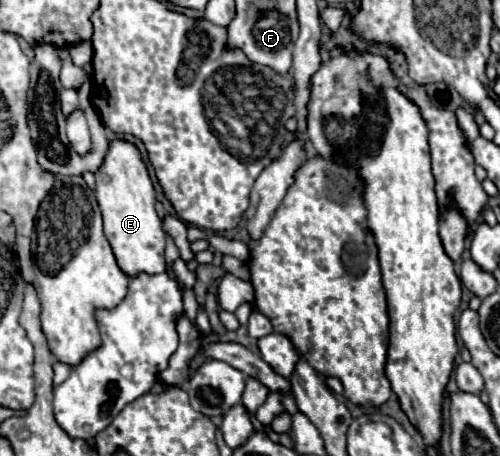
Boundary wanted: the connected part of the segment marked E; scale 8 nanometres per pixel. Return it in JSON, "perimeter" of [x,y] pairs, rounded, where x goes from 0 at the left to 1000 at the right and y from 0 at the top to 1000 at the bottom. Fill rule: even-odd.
{"perimeter":[[[234,305],[222,314],[202,371],[190,379],[194,393],[194,445],[206,467],[210,520],[234,564],[238,590],[254,607],[278,599],[314,603],[330,594],[330,507],[310,463],[310,414],[298,393],[294,366],[270,318]]]}

